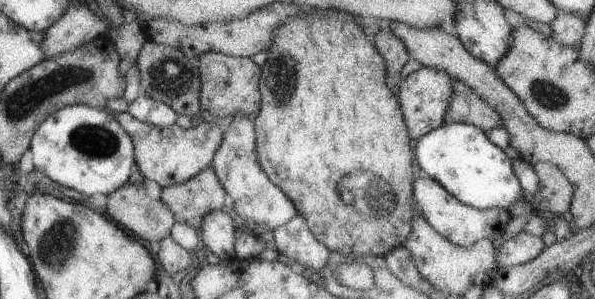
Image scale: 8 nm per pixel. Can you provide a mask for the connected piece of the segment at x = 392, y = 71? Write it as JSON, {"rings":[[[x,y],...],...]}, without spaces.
{"rings":[[[382,25],[381,29],[374,35],[372,44],[376,47],[378,54],[383,58],[386,65],[386,86],[396,91],[397,81],[399,81],[399,72],[405,61],[409,57],[409,53],[404,43],[393,36],[390,29],[386,25]]]}

